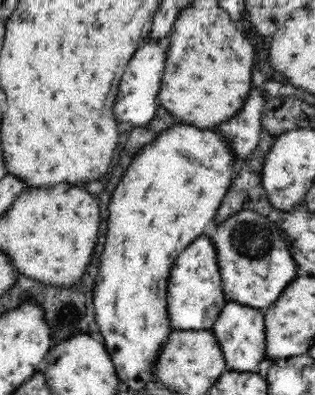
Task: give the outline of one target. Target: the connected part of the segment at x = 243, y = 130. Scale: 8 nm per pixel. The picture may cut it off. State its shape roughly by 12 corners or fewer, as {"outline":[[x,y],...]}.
{"outline":[[253,86],[241,114],[217,128],[235,157],[253,153],[267,96]]}

